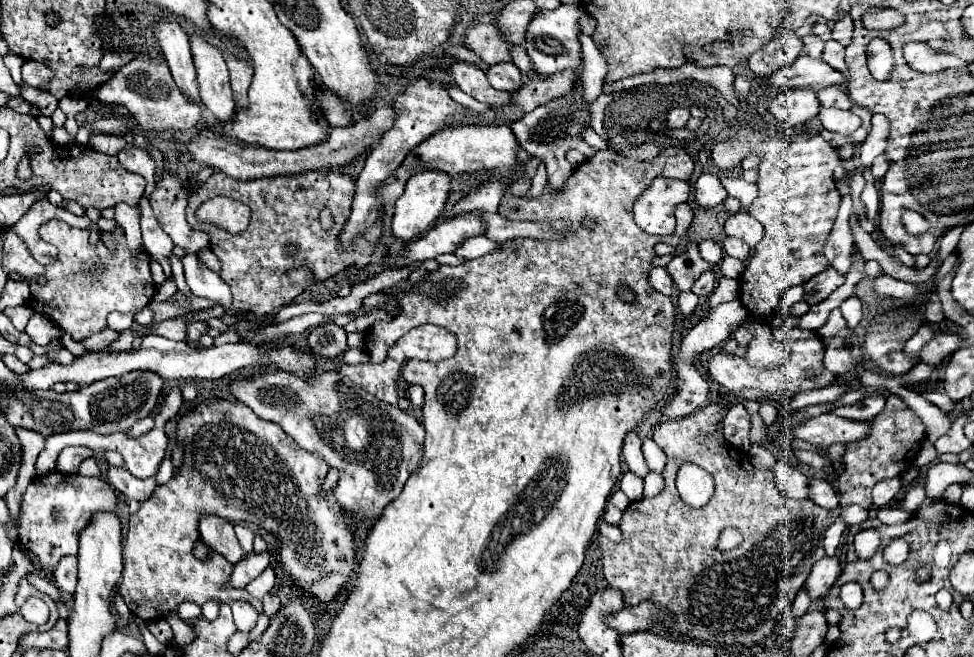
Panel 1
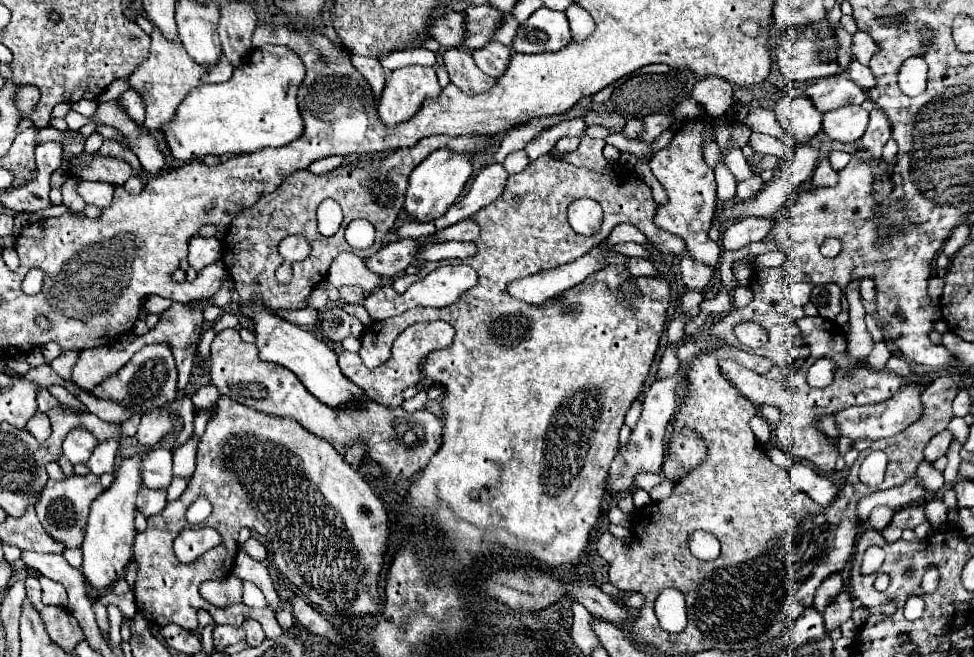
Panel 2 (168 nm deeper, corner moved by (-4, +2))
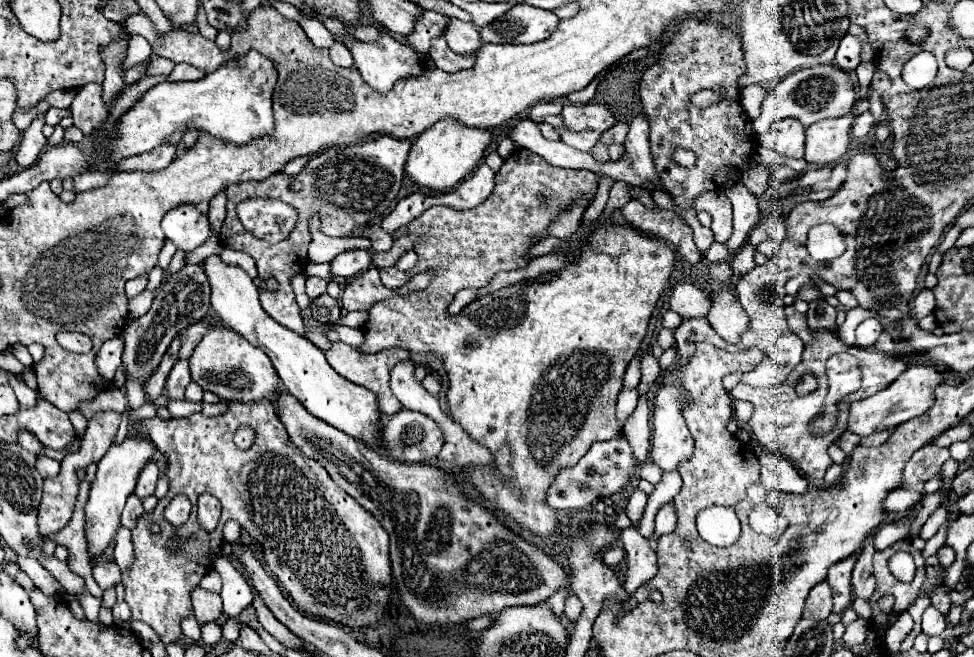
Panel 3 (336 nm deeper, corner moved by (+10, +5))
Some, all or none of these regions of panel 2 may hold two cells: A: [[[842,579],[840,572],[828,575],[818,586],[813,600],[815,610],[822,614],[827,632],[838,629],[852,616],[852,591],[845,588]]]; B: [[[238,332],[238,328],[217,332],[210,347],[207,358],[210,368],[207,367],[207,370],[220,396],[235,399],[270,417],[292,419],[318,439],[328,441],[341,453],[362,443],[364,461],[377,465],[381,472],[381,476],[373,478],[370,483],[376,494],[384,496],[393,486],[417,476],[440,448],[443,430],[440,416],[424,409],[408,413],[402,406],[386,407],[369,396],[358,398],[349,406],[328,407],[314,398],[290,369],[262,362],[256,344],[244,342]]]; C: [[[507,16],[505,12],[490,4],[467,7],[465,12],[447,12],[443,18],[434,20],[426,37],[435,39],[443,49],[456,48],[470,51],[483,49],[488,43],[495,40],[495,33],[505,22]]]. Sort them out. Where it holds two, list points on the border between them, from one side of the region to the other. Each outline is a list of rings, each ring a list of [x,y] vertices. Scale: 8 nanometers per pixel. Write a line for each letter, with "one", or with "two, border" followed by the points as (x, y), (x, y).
A: two, border (846, 588), (833, 599), (822, 613)
B: one
C: two, border (465, 12), (466, 34), (463, 44), (466, 48)

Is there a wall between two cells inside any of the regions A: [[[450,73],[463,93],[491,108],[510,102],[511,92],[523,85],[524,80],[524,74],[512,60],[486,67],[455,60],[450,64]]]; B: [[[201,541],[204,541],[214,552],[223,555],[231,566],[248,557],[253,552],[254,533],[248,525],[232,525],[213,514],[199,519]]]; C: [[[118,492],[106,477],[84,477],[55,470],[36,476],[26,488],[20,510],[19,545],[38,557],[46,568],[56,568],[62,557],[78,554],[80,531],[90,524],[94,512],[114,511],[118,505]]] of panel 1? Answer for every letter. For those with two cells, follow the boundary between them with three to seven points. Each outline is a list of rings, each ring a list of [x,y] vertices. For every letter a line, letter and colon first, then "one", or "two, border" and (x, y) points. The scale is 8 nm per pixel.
A: two, border (484, 67), (486, 79), (495, 88), (510, 92)
B: two, border (233, 525), (235, 537), (247, 554)
C: one

